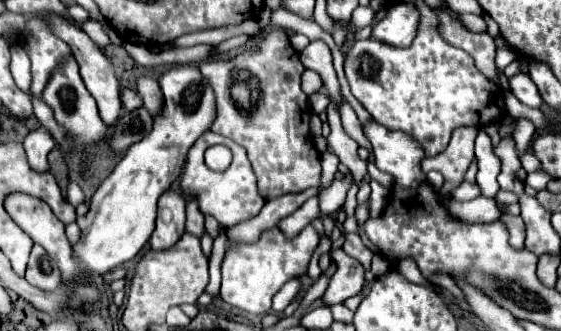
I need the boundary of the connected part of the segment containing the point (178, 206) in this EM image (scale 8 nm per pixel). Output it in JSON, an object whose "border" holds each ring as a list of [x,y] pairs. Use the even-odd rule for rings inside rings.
{"border":[[[165,191],[159,197],[157,227],[149,239],[151,249],[163,251],[175,245],[185,233],[185,197],[177,191]]]}

